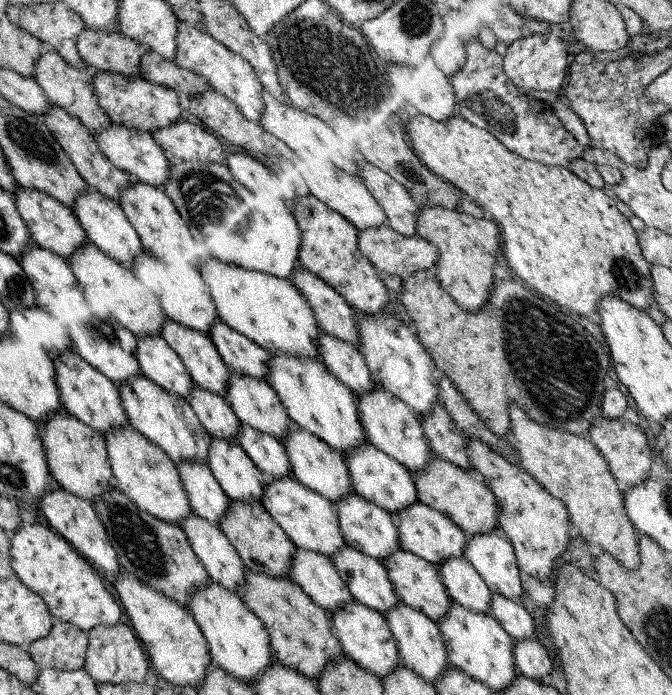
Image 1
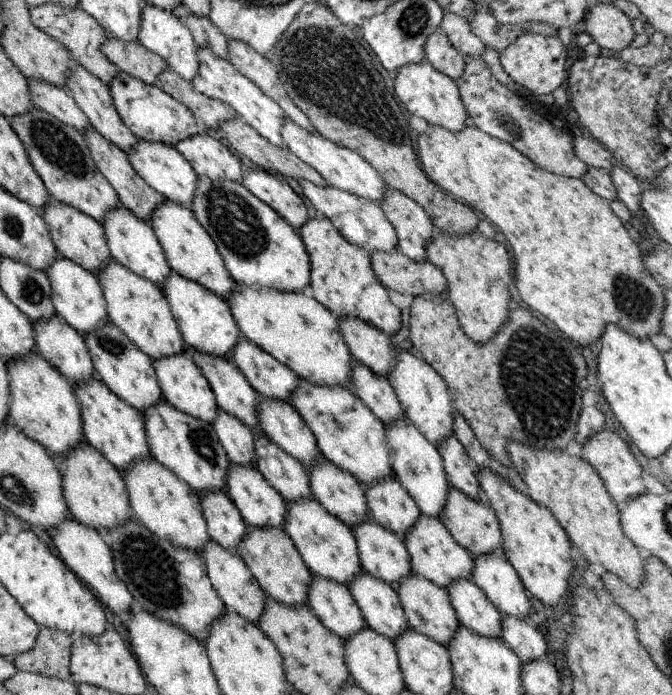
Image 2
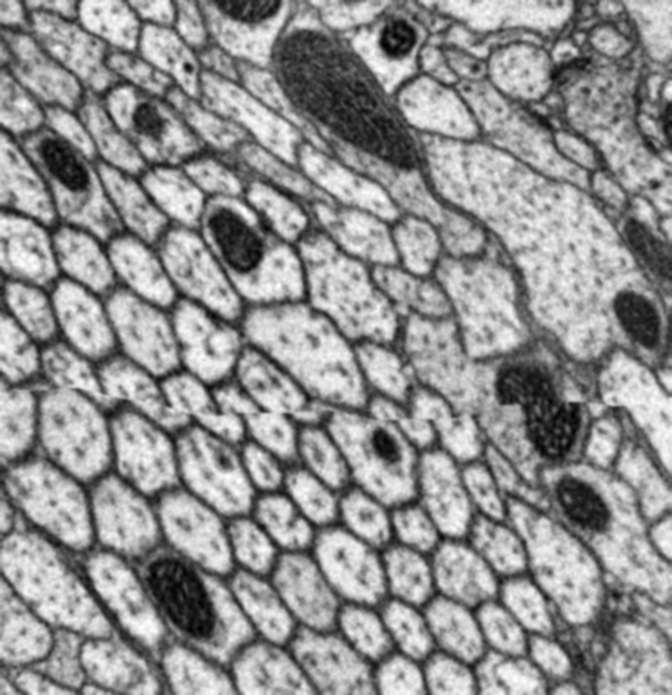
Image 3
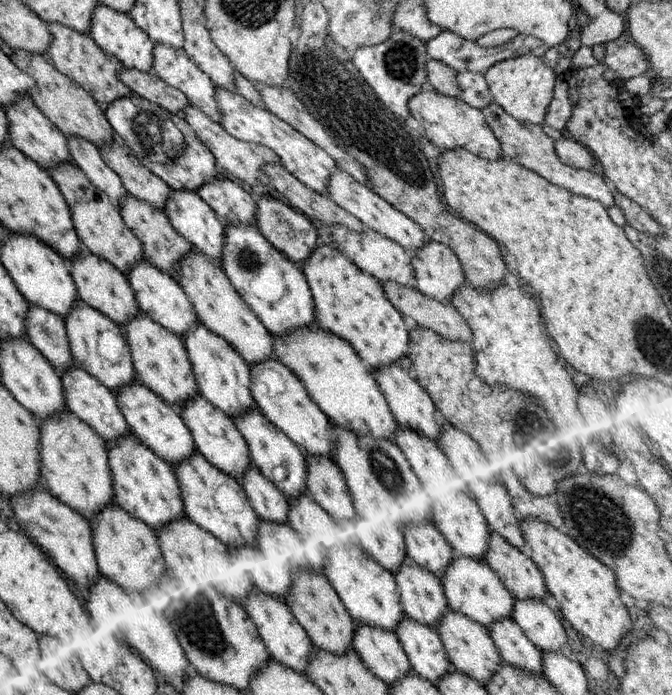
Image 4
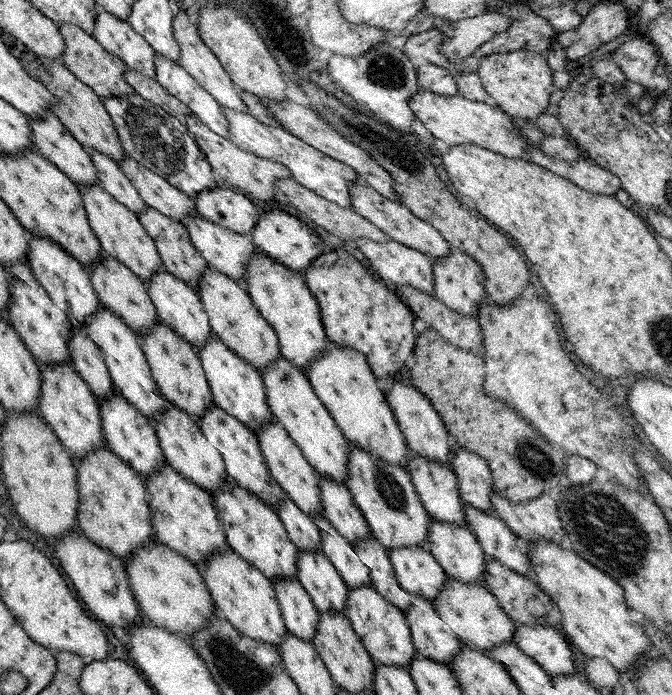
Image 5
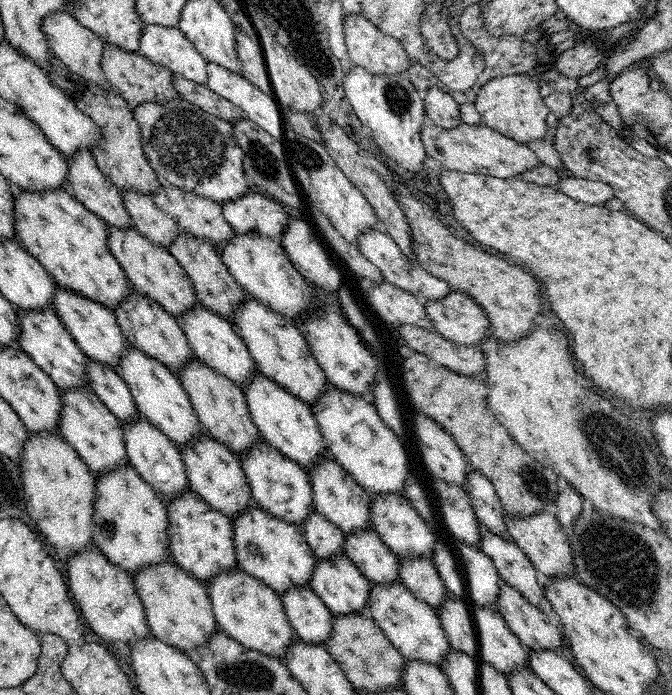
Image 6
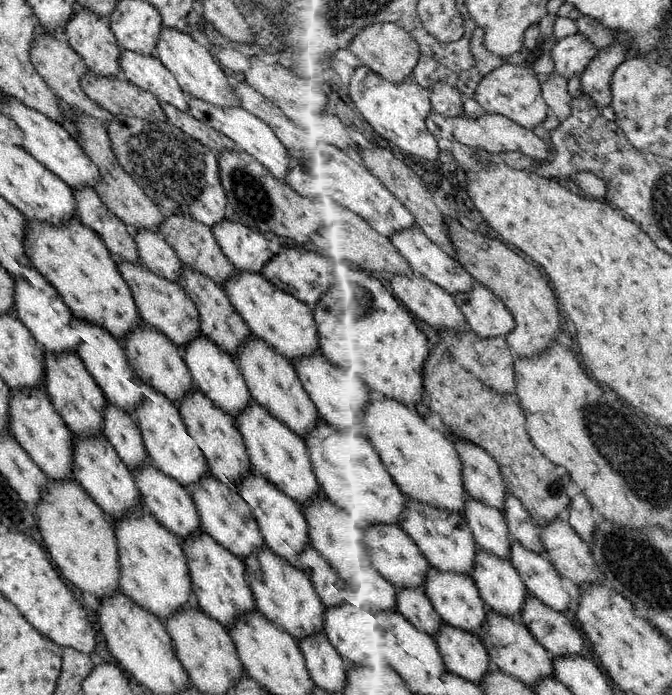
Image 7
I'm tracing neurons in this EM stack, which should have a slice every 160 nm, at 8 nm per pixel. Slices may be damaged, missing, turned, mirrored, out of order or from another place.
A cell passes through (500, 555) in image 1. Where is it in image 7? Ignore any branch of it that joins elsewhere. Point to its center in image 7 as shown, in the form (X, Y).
(578, 674)

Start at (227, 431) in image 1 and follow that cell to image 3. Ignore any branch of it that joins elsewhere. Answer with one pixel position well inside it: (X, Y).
(264, 470)

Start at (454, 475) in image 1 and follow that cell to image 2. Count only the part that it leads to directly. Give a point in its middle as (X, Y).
(471, 523)

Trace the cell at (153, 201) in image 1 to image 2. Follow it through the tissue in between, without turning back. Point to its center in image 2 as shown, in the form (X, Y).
(191, 252)

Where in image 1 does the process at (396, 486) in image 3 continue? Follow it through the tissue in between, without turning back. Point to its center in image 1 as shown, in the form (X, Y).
(312, 399)

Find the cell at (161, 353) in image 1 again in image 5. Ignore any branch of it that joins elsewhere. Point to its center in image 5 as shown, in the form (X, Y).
(233, 449)

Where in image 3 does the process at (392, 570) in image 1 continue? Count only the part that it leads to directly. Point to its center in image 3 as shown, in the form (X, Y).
(452, 625)

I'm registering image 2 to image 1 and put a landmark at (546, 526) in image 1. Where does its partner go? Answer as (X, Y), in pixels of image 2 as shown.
(532, 528)

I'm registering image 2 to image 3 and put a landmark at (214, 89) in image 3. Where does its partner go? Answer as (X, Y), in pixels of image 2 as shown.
(224, 89)

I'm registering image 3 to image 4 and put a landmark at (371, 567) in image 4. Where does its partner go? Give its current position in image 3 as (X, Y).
(374, 571)

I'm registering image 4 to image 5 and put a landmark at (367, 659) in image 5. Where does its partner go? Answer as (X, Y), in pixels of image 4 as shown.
(367, 643)

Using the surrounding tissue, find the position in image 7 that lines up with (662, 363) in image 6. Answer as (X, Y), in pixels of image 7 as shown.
(656, 358)

